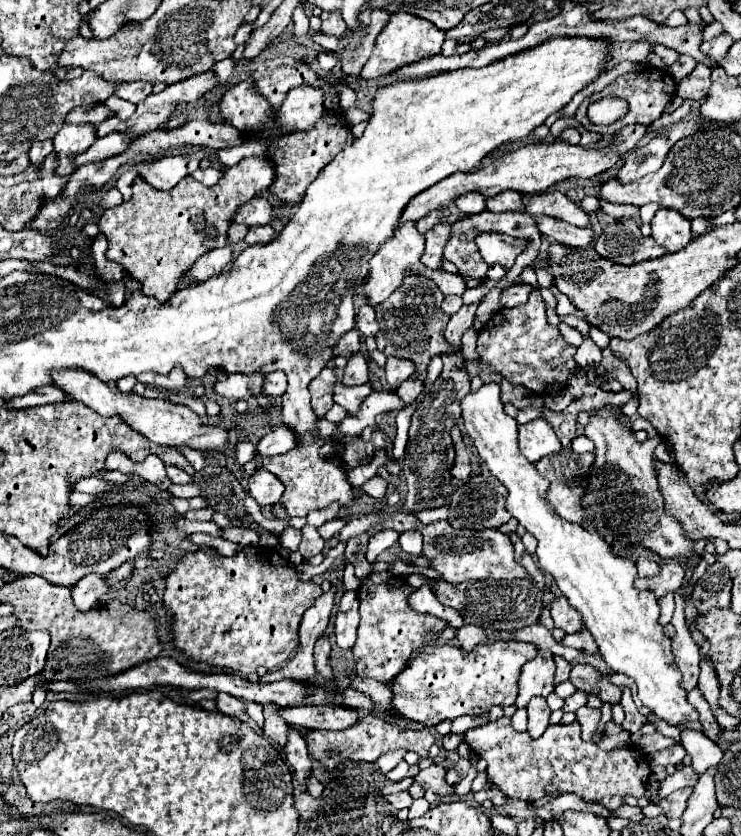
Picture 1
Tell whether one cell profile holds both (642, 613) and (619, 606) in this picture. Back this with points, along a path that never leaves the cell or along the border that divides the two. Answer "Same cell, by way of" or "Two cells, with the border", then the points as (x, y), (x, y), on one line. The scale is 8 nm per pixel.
Same cell, by way of (628, 604)

